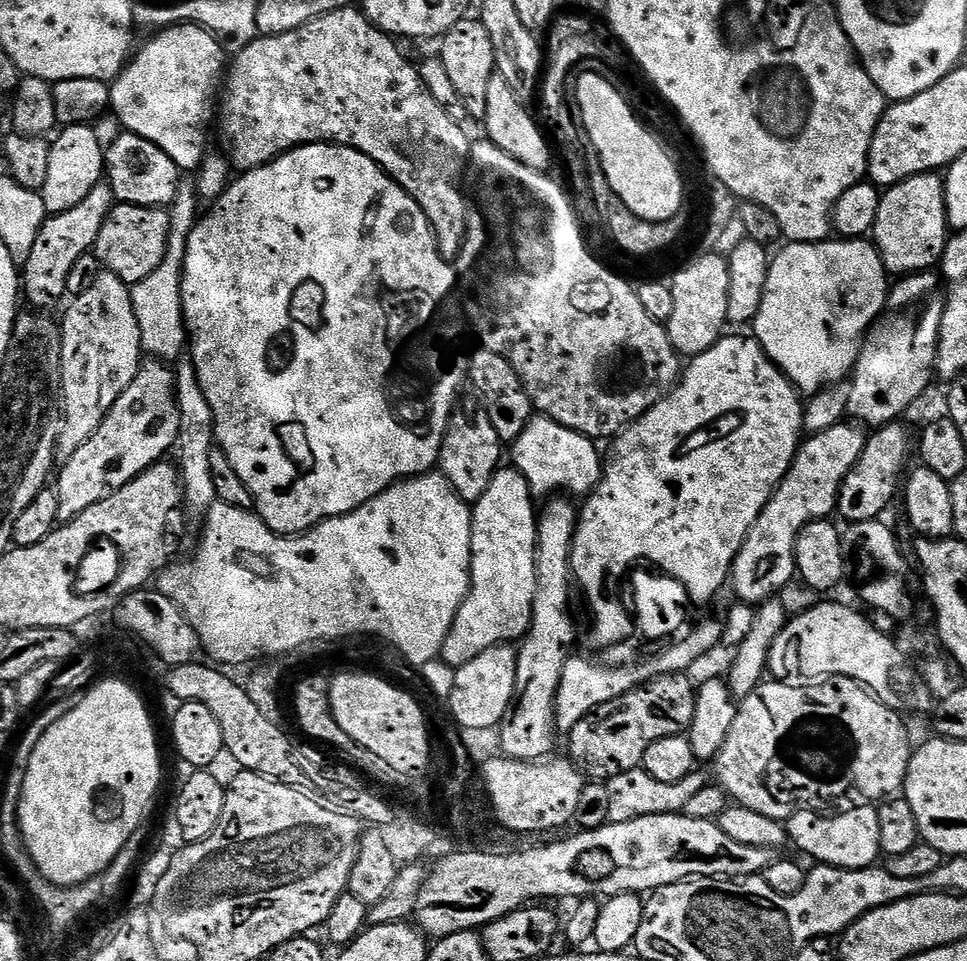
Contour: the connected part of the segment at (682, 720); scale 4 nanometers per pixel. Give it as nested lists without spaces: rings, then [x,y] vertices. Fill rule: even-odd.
[[[671,672],[665,676],[655,676],[647,684],[639,684],[634,690],[598,706],[574,730],[567,733],[568,752],[573,764],[584,773],[585,777],[596,782],[607,782],[616,775],[634,771],[641,767],[643,755],[654,742],[671,736],[684,736],[688,727],[694,722],[694,706],[696,705],[697,685],[692,684],[691,675],[683,672]]]

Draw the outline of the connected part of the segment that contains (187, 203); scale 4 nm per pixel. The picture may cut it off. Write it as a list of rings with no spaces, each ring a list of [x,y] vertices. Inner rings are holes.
[[[181,178],[178,182],[178,194],[174,194],[174,202],[167,209],[167,214],[170,217],[170,234],[166,254],[162,262],[158,262],[158,270],[154,270],[150,278],[142,278],[142,282],[131,285],[131,290],[143,351],[155,359],[176,362],[181,359],[180,351],[183,348],[185,351],[186,348],[184,307],[182,306],[182,278],[184,277],[186,246],[196,221],[202,215],[202,201],[200,191],[196,189],[195,179]]]

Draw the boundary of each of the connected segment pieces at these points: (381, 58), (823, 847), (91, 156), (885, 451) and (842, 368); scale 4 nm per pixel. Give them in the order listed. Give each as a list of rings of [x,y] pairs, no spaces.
[[[355,7],[336,8],[330,14],[319,16],[309,24],[304,24],[298,30],[290,30],[286,34],[277,36],[260,36],[252,40],[250,46],[246,46],[241,52],[235,53],[233,62],[226,72],[226,87],[222,92],[224,105],[218,108],[218,128],[220,124],[220,136],[224,139],[223,151],[226,153],[233,169],[241,173],[249,172],[251,168],[260,168],[263,164],[269,164],[271,160],[277,160],[285,152],[293,148],[301,148],[304,144],[342,144],[345,148],[357,148],[362,154],[366,154],[382,169],[385,174],[393,180],[426,214],[426,218],[432,227],[432,233],[436,239],[436,248],[440,256],[449,262],[455,261],[456,255],[460,253],[460,247],[466,234],[468,225],[468,209],[470,207],[466,199],[466,173],[468,171],[468,149],[470,147],[470,136],[464,133],[465,125],[459,120],[450,118],[438,102],[434,102],[434,94],[426,90],[422,82],[417,65],[411,64],[406,57],[400,53],[400,48],[395,39],[389,36],[381,28],[376,27],[363,11],[355,12]]]
[[[852,806],[849,812],[837,816],[802,810],[786,821],[791,847],[805,852],[817,865],[829,864],[835,868],[871,868],[881,859],[878,842],[878,814],[872,806]]]
[[[69,124],[59,129],[55,137],[57,140],[51,141],[50,166],[46,173],[46,186],[42,189],[44,205],[48,213],[55,214],[74,210],[74,206],[78,206],[78,202],[82,202],[82,198],[86,198],[86,194],[90,194],[90,190],[94,190],[94,186],[98,186],[105,179],[104,154],[106,148],[103,143],[100,145],[100,136],[94,129],[92,124]]]
[[[903,423],[882,424],[875,429],[873,436],[864,441],[864,449],[858,462],[846,474],[836,499],[836,512],[849,525],[865,524],[868,520],[880,520],[887,510],[888,503],[897,499],[902,488],[902,481],[909,467],[908,455],[914,452],[914,436],[903,428]]]
[[[829,238],[818,244],[794,244],[791,242],[783,245],[785,248],[780,253],[771,257],[768,265],[768,277],[766,278],[766,290],[762,298],[762,306],[758,310],[754,321],[754,338],[764,347],[764,352],[770,359],[784,371],[785,376],[796,385],[801,393],[811,394],[825,388],[827,384],[839,384],[856,367],[856,359],[860,356],[860,345],[864,342],[869,328],[876,323],[883,313],[884,306],[888,302],[890,291],[890,277],[884,268],[882,258],[878,254],[876,245],[868,238]]]

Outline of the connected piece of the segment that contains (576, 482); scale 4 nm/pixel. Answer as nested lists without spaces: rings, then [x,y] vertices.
[[[533,415],[526,430],[522,430],[511,448],[511,463],[524,475],[537,497],[547,497],[549,494],[587,497],[589,492],[596,489],[596,484],[604,474],[602,452],[600,456],[596,449],[599,447],[588,437],[554,422],[549,416]]]

